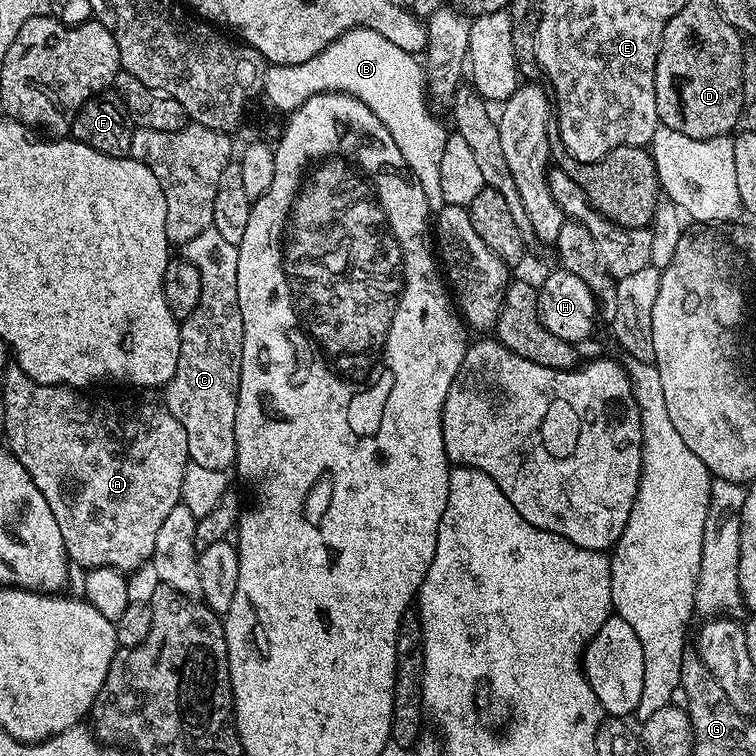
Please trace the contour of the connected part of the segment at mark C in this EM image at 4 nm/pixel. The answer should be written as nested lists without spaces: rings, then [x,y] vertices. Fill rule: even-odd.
[[[214,227],[202,230],[190,242],[182,245],[183,259],[194,262],[198,275],[202,278],[202,298],[194,314],[180,325],[180,349],[178,366],[172,379],[166,385],[168,393],[162,396],[170,414],[182,422],[186,430],[188,459],[206,470],[228,470],[236,463],[236,443],[234,442],[234,414],[238,410],[238,386],[242,370],[242,310],[238,310],[238,247],[226,242]]]

